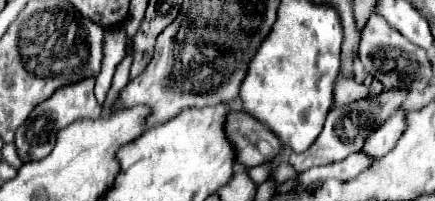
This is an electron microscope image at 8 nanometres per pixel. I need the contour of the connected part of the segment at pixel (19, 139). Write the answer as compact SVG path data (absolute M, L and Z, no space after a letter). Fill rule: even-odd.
M94 78L64 86L60 90L56 90L46 102L40 102L40 106L36 106L30 112L30 118L16 130L16 148L18 148L18 156L22 162L30 162L30 160L40 160L46 154L50 154L54 140L56 140L56 132L66 128L68 124L72 124L74 120L80 118L90 118L96 120L100 118L100 104L94 98Z

